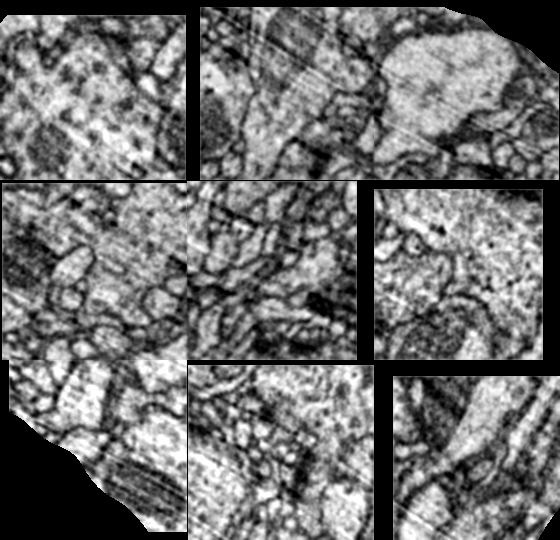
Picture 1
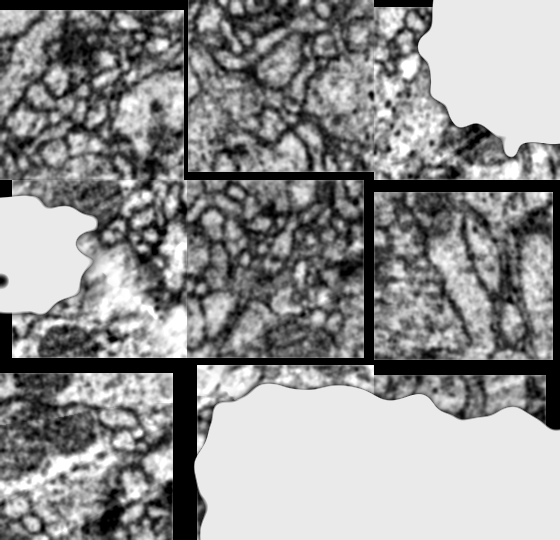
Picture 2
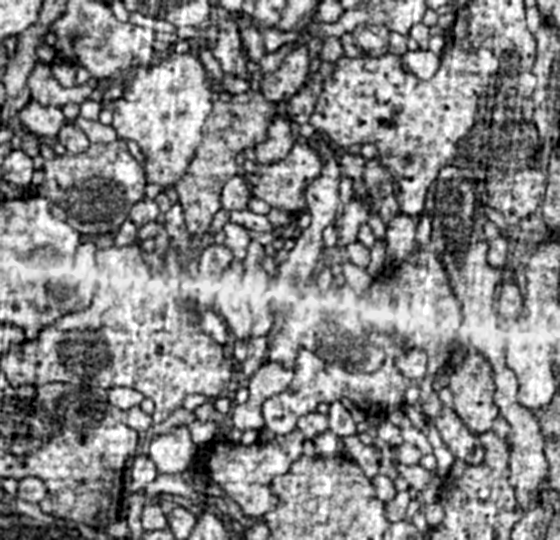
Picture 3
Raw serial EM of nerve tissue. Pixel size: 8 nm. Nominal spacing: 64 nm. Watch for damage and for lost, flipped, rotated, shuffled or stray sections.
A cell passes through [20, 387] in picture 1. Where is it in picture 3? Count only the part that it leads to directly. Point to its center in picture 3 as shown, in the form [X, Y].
[153, 519]

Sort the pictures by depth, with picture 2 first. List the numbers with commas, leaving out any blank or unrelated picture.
2, 3, 1

